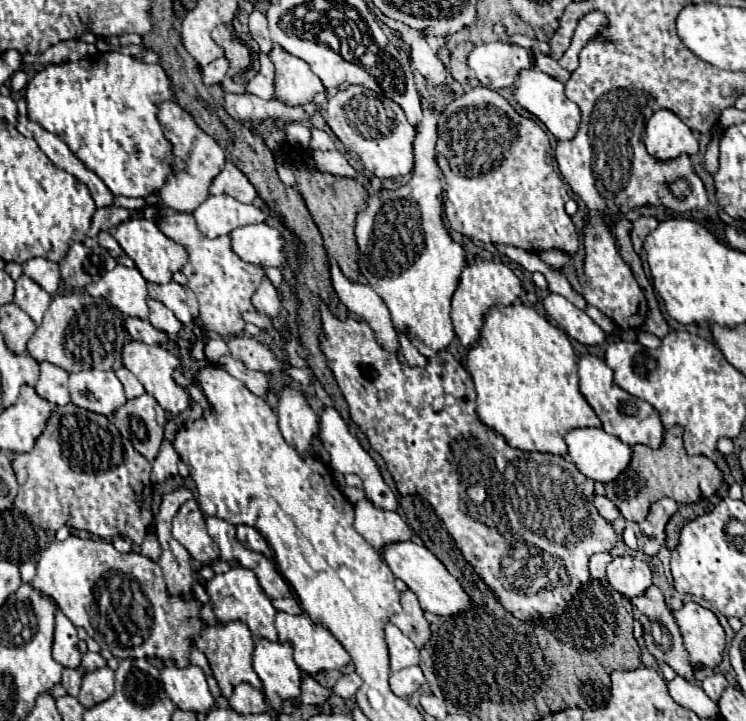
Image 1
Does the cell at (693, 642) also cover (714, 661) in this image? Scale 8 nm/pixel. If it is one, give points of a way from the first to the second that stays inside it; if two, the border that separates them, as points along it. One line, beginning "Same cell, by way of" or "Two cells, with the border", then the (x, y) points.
Same cell, by way of (701, 654)

